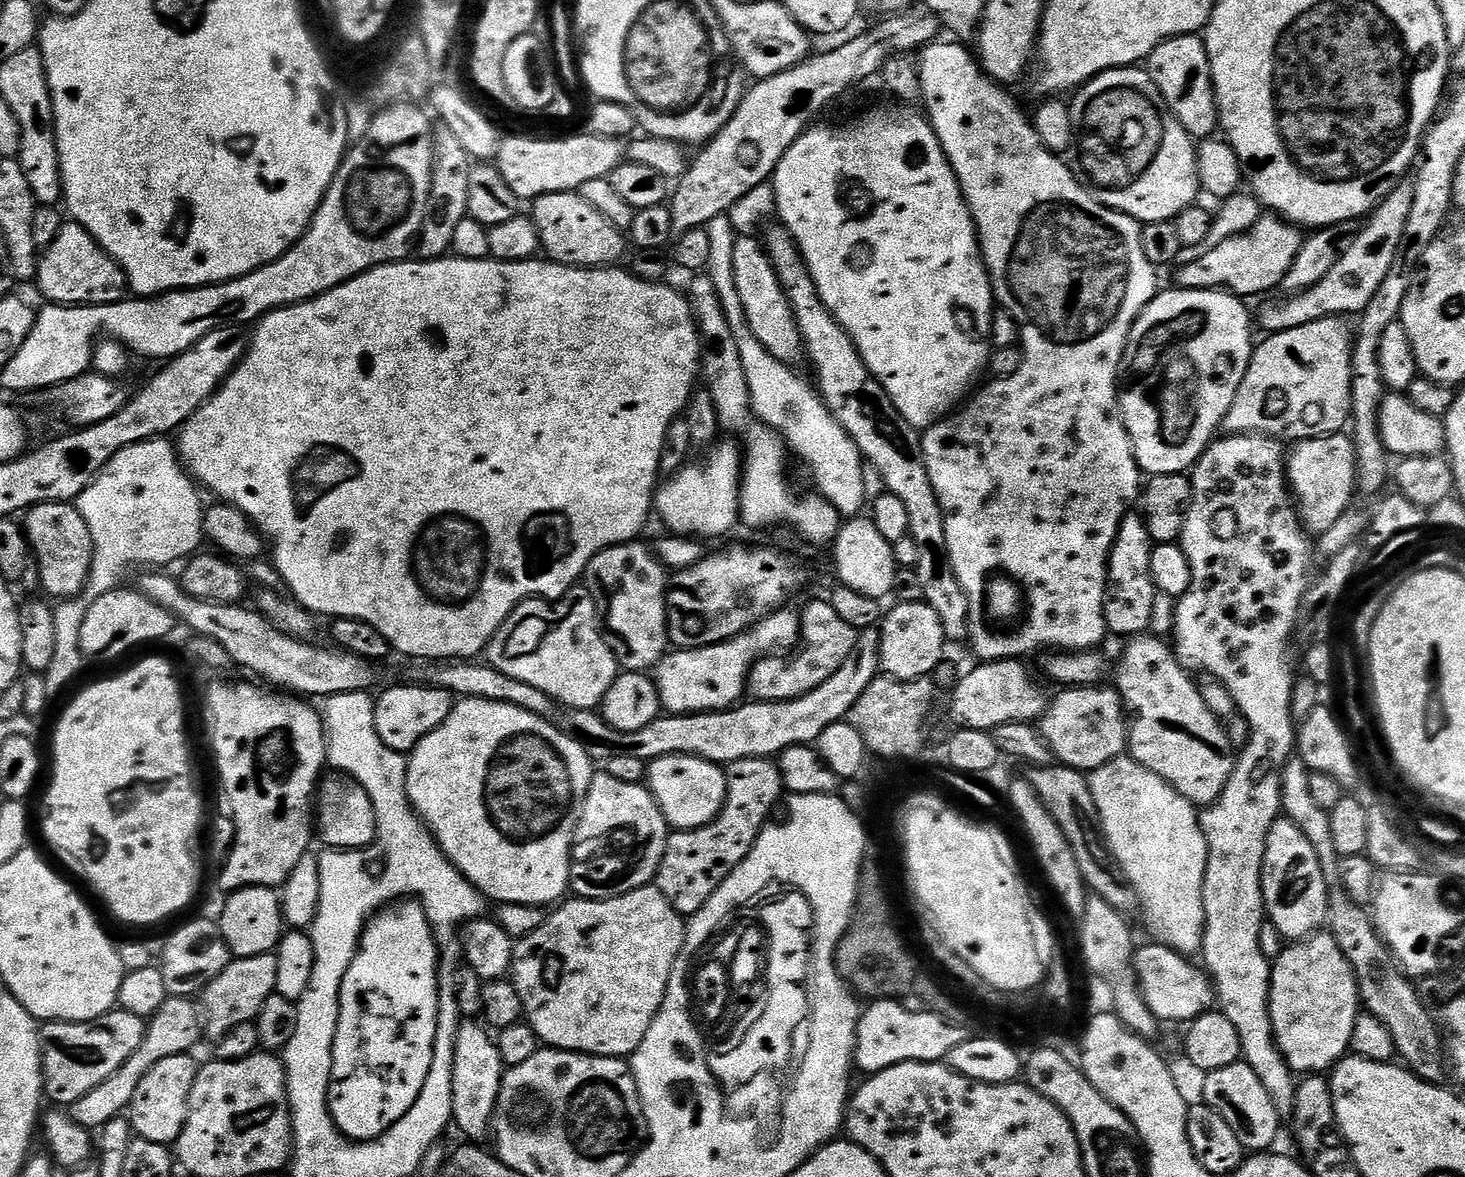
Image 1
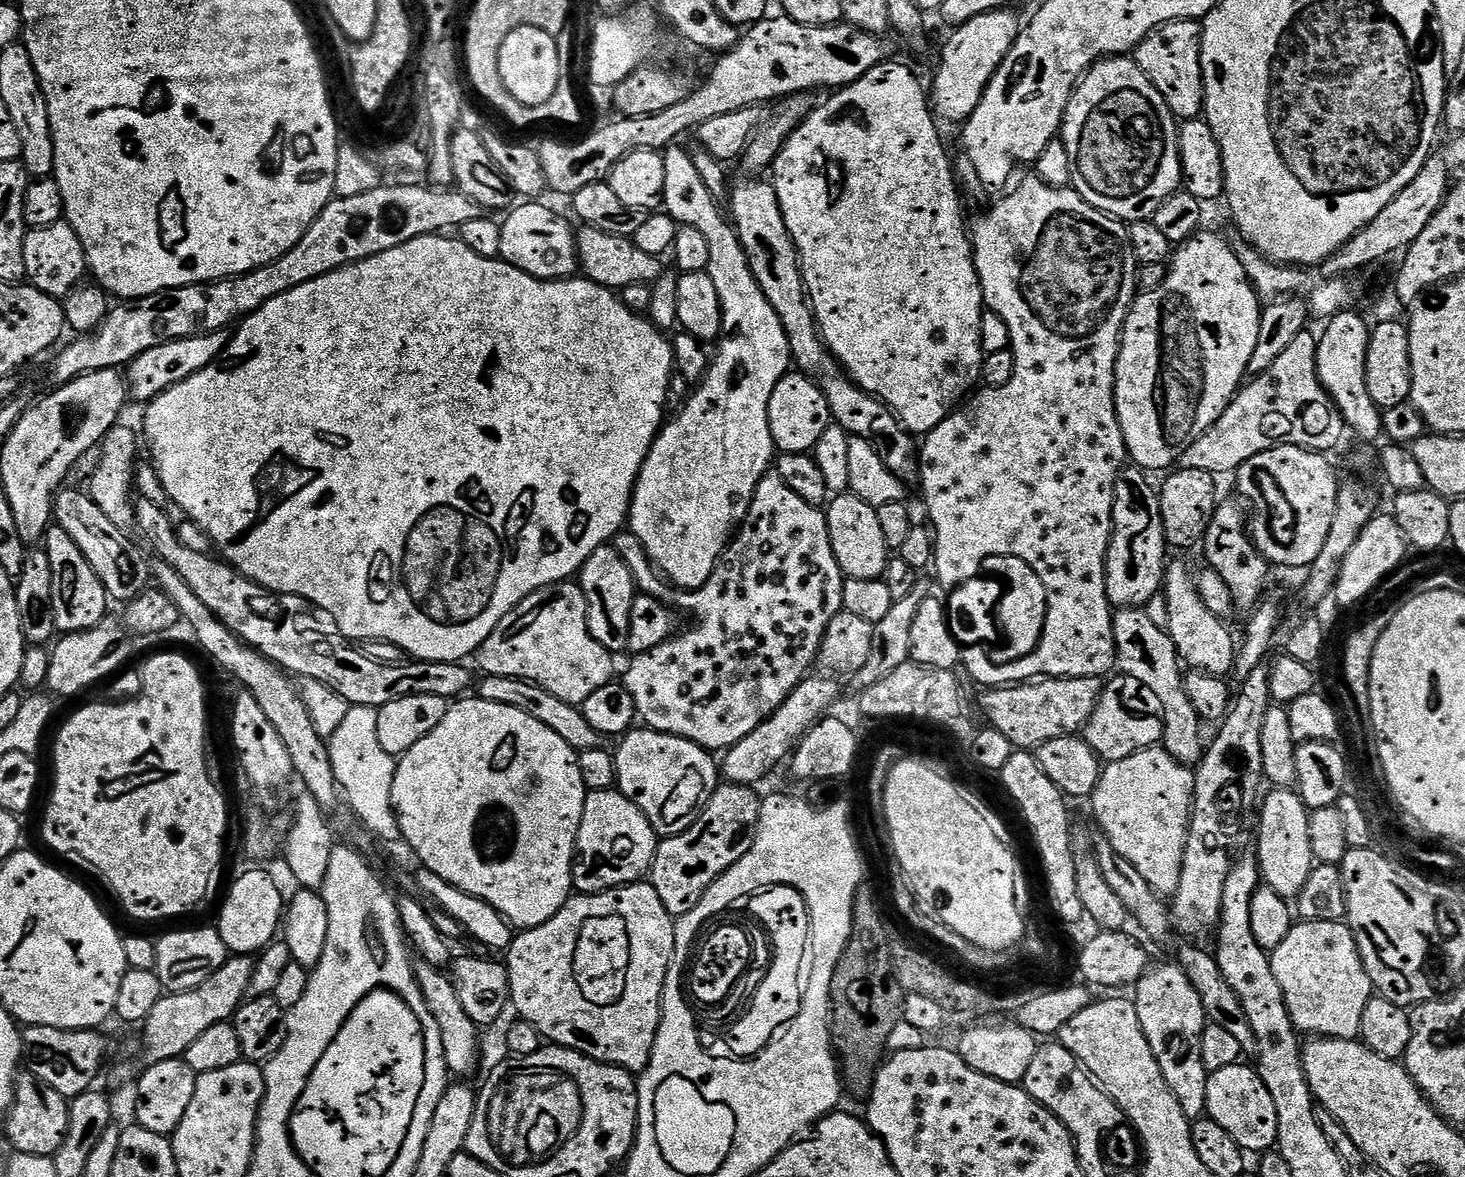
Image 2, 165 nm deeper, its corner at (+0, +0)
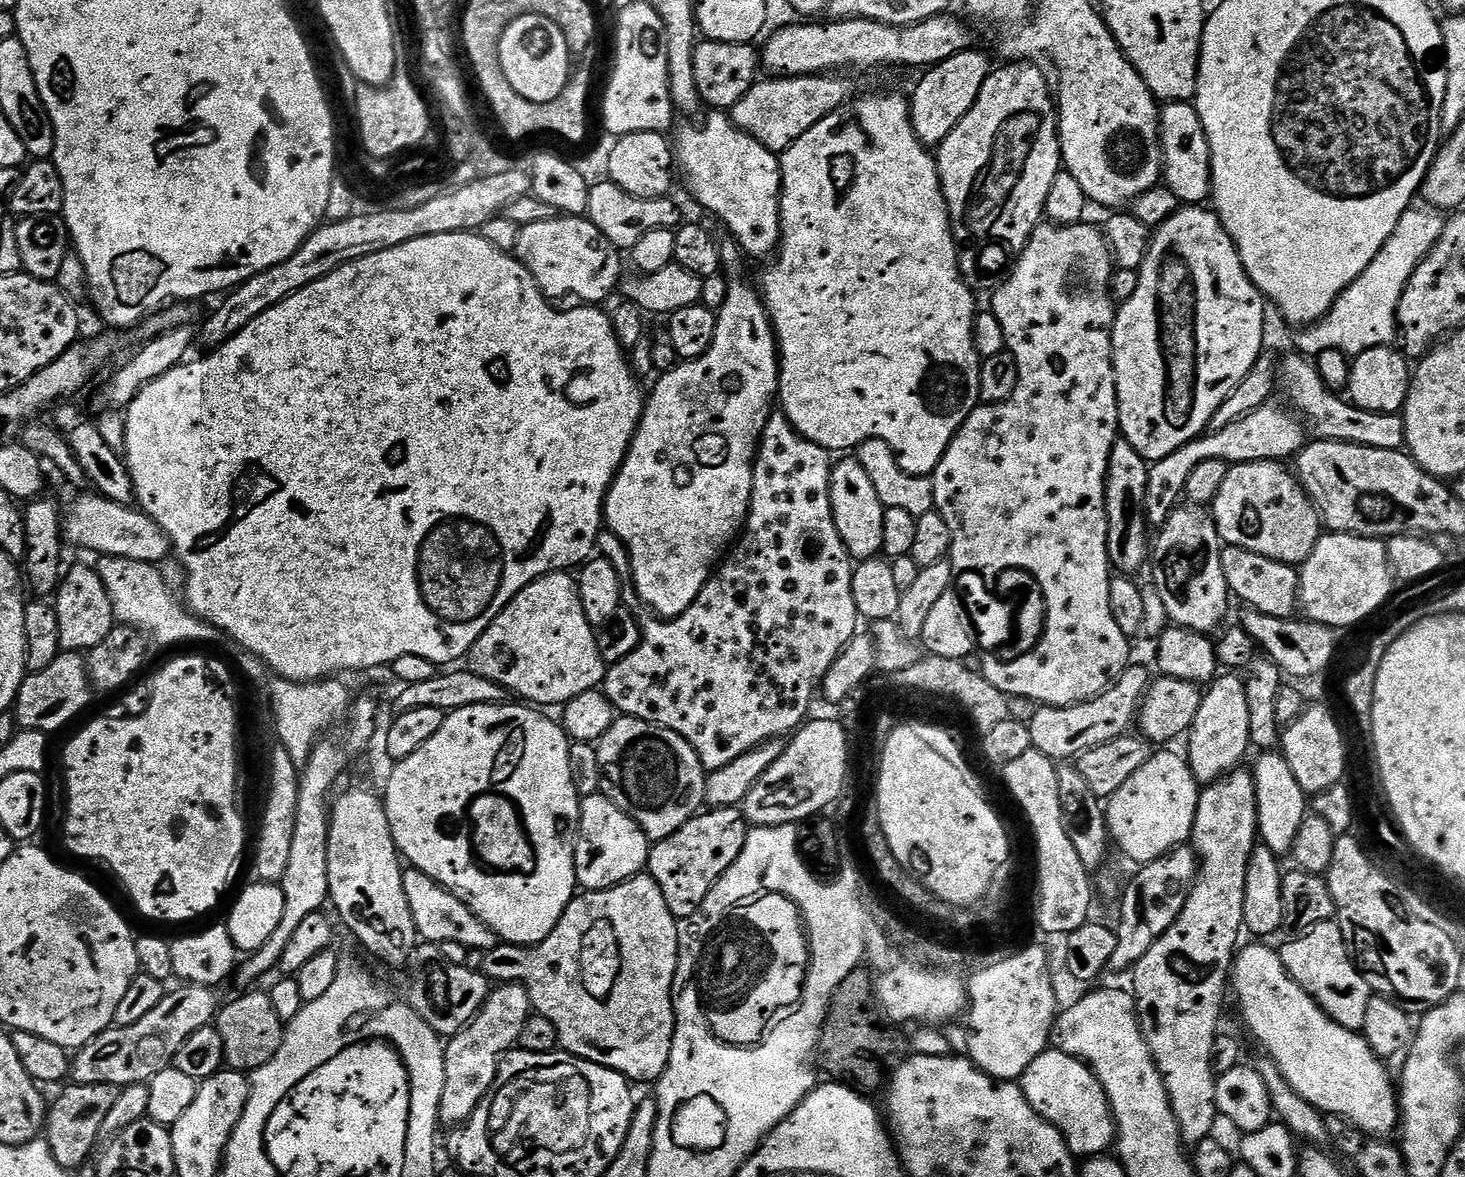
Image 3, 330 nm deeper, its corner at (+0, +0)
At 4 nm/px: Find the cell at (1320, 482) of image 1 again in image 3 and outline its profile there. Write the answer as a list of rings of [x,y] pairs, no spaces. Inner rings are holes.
[[[1253,460],[1250,464],[1231,465],[1226,482],[1222,482],[1222,490],[1218,490],[1215,502],[1210,505],[1210,515],[1216,521],[1216,529],[1225,545],[1240,547],[1280,563],[1300,566],[1321,538],[1322,521],[1300,481],[1284,467],[1283,463],[1274,460]]]

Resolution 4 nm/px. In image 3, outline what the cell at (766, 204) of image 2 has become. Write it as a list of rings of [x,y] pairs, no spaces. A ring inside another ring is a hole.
[[[716,110],[708,115],[712,116],[705,118],[704,125],[688,124],[684,129],[681,130],[680,133],[678,133],[679,131],[675,133],[675,136],[677,135],[676,140],[674,136],[675,163],[678,165],[679,171],[680,168],[682,171],[684,171],[684,176],[686,179],[688,179],[688,188],[693,192],[694,195],[696,195],[697,202],[700,203],[706,211],[713,212],[713,214],[716,215],[717,218],[720,219],[730,231],[732,231],[729,232],[731,239],[735,240],[736,243],[744,249],[745,253],[747,253],[749,257],[768,255],[771,257],[780,246],[780,194],[782,191],[782,185],[780,182],[780,156],[777,155],[777,153],[772,152],[766,146],[762,146],[760,143],[758,143],[758,141],[755,140],[750,133],[743,132],[742,130],[735,128],[735,126],[732,125],[731,119],[729,119],[729,117],[725,115],[723,111]]]

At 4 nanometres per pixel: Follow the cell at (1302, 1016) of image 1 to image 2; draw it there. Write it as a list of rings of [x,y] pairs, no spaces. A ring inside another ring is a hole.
[[[1309,920],[1293,923],[1290,934],[1286,934],[1282,946],[1271,952],[1270,959],[1274,978],[1278,978],[1278,986],[1282,986],[1286,1010],[1294,1022],[1297,1033],[1309,1032],[1309,1037],[1329,1040],[1355,1040],[1359,1037],[1362,1010],[1366,1010],[1366,1002],[1372,999],[1374,989],[1372,979],[1364,969],[1354,934],[1347,923]]]

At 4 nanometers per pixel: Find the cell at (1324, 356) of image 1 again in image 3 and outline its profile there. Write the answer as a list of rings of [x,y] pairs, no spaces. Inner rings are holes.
[[[1272,402],[1263,404],[1249,416],[1244,416],[1241,420],[1235,420],[1233,424],[1226,426],[1226,430],[1201,434],[1185,448],[1179,448],[1174,454],[1155,461],[1148,469],[1146,486],[1146,514],[1149,525],[1163,526],[1168,523],[1169,514],[1177,507],[1179,500],[1176,499],[1184,496],[1186,478],[1190,478],[1190,470],[1194,470],[1198,462],[1227,460],[1229,465],[1233,465],[1250,464],[1253,460],[1284,462],[1287,461],[1287,456],[1288,459],[1295,457],[1306,443],[1305,425],[1287,407],[1275,408],[1274,405]]]

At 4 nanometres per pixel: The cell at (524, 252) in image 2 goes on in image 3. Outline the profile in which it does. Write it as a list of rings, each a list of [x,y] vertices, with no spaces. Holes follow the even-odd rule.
[[[558,214],[553,220],[530,222],[530,226],[521,228],[518,234],[518,246],[514,255],[520,263],[526,266],[526,270],[530,270],[534,282],[540,287],[540,293],[552,302],[560,302],[556,300],[573,296],[576,299],[573,301],[581,305],[600,306],[615,288],[617,291],[622,280],[622,275],[620,276],[621,253],[604,237],[602,230],[598,230],[598,226],[594,226],[592,221],[584,216]]]

